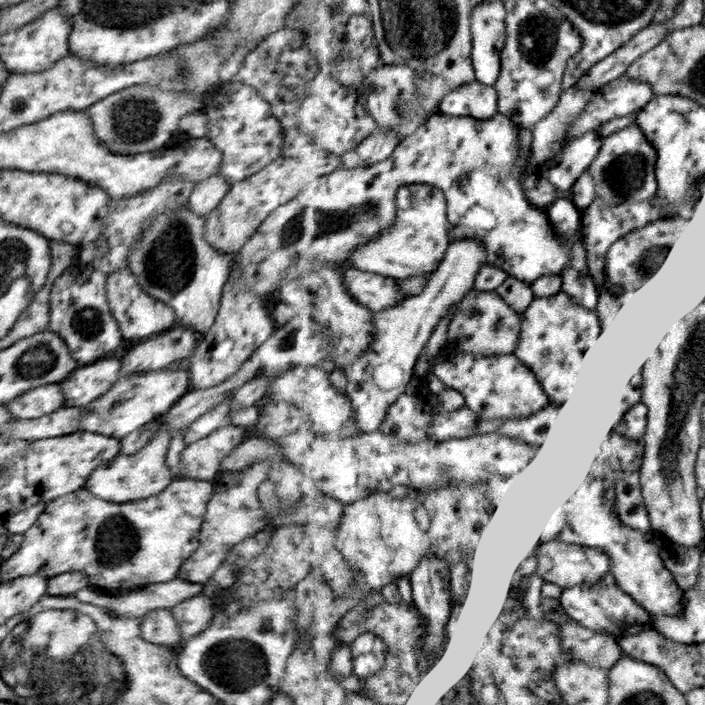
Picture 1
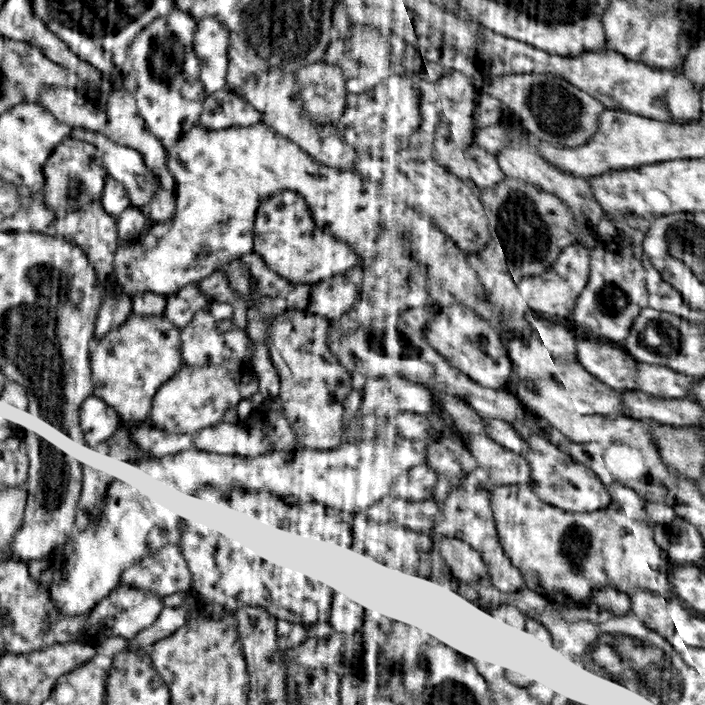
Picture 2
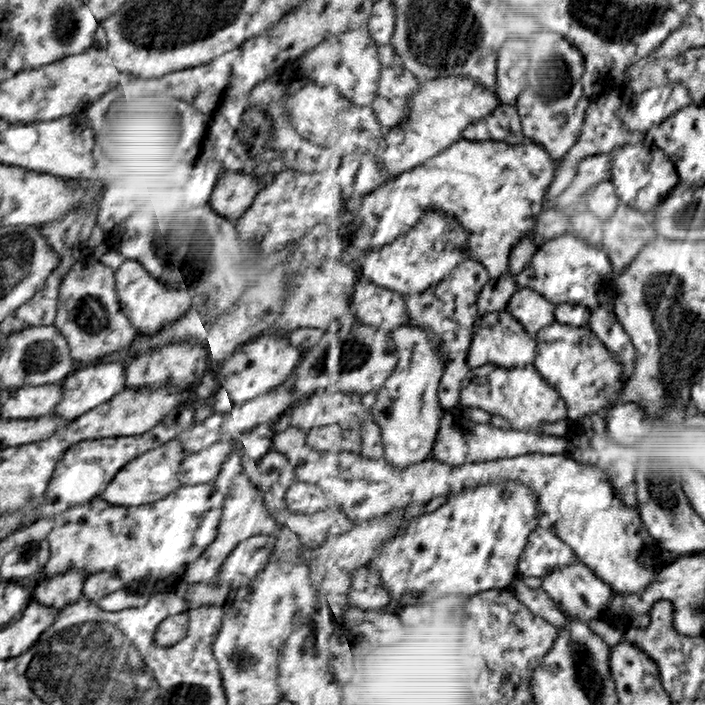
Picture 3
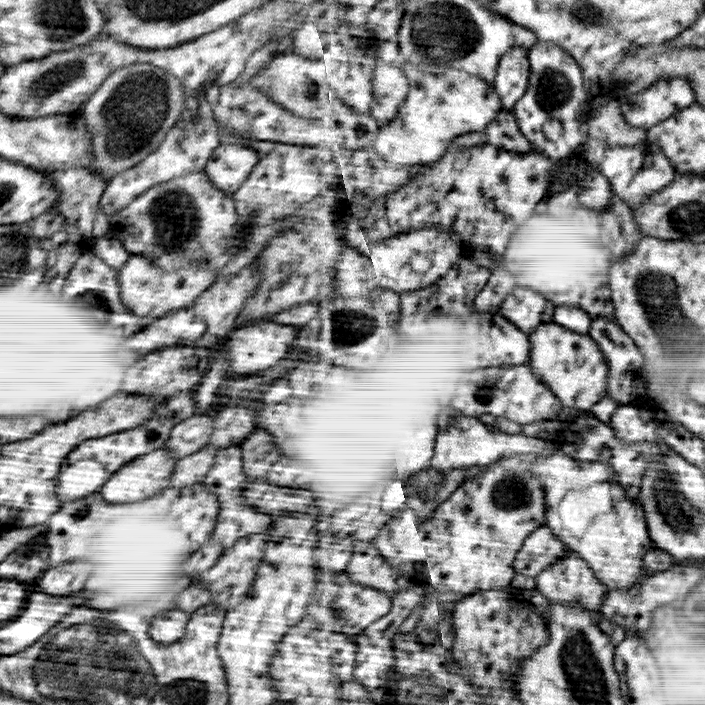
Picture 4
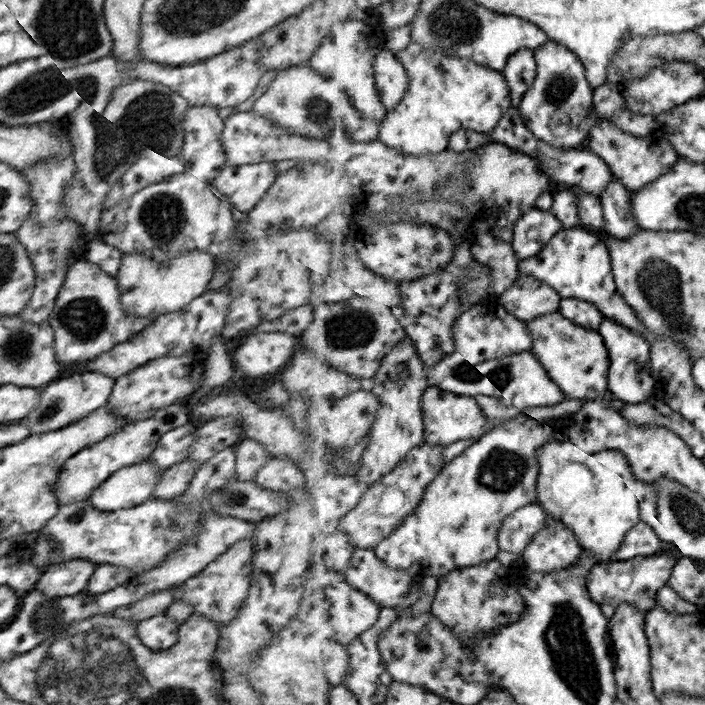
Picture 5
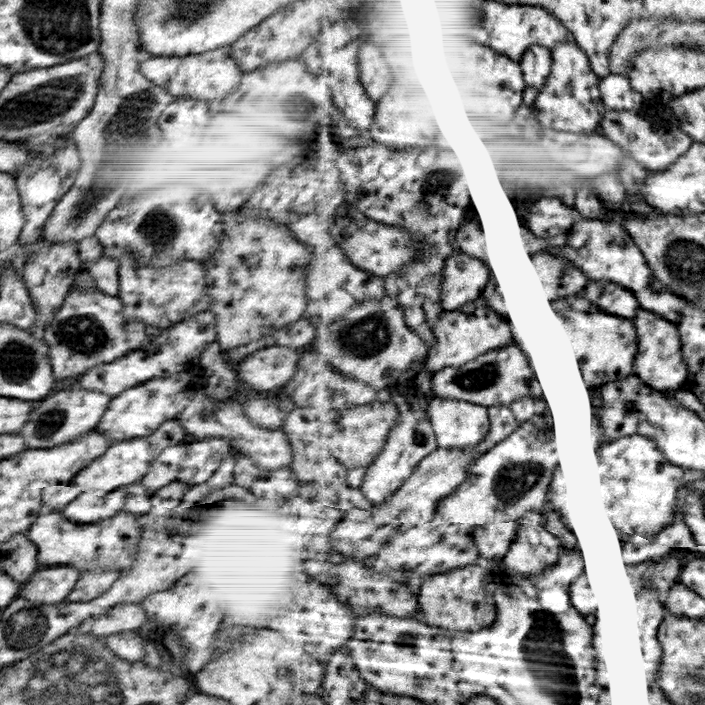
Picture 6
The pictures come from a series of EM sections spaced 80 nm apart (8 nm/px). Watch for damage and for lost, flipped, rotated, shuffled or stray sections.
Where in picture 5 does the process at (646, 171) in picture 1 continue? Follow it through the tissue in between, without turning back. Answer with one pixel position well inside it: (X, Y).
(636, 161)

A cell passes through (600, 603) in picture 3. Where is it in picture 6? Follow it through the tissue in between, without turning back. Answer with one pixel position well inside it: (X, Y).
(534, 549)

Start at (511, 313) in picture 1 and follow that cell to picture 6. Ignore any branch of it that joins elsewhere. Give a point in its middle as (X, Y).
(460, 335)

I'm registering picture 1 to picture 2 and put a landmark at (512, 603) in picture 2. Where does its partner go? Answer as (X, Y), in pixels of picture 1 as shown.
(185, 594)

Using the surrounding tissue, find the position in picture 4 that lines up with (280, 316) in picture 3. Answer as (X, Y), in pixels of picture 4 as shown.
(273, 292)

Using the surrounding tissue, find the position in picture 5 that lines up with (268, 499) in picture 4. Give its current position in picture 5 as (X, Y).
(262, 505)

